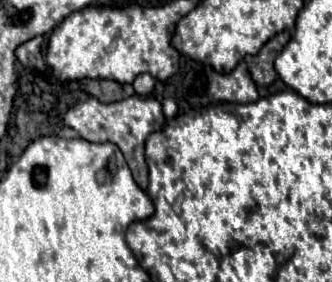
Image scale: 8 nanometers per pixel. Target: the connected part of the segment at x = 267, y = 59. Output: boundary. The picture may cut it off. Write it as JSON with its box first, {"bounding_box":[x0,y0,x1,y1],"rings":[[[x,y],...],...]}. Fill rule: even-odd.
{"bounding_box":[245,33,291,87],"rings":[[[279,33],[273,39],[269,39],[265,43],[265,47],[257,55],[247,55],[245,57],[249,73],[251,73],[251,77],[253,77],[253,81],[257,85],[263,87],[263,85],[271,85],[275,81],[277,73],[273,69],[273,61],[279,55],[279,51],[285,45],[285,41],[289,41],[289,37],[291,37],[289,33]]]}

